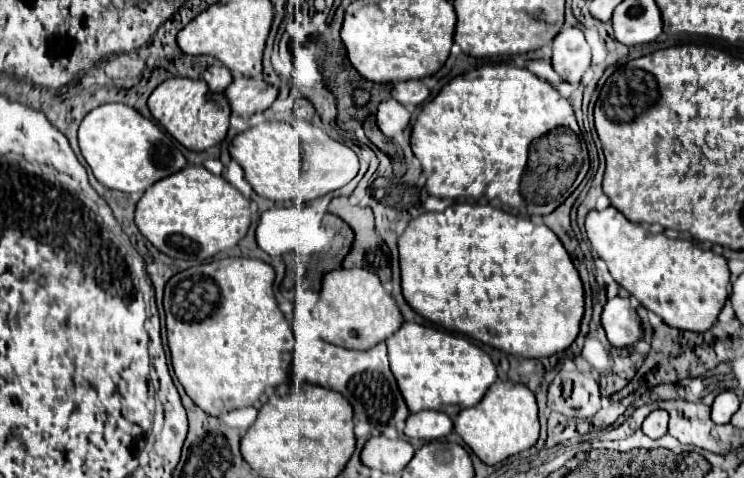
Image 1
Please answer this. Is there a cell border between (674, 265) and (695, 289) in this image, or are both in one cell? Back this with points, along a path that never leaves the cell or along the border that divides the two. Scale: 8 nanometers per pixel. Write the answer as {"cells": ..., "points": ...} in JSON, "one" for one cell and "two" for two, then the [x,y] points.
{"cells":"one","points":[[685,276]]}

